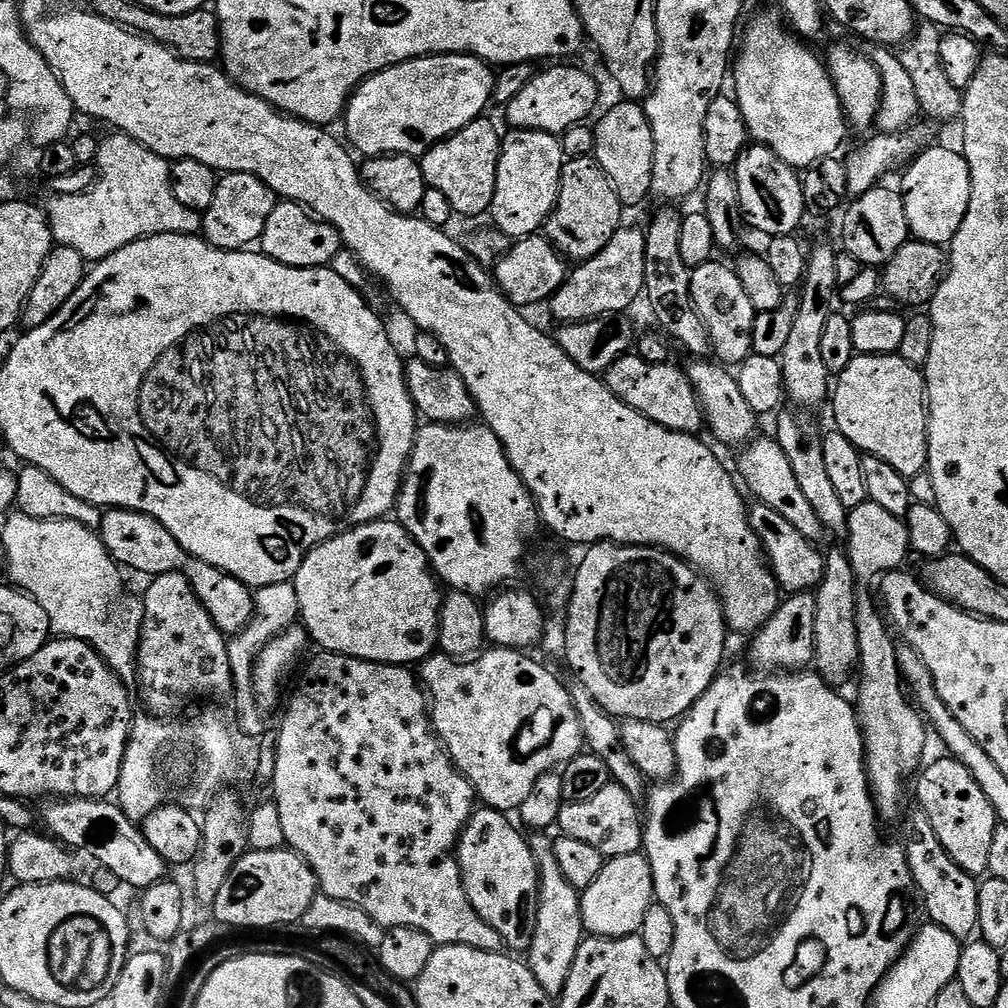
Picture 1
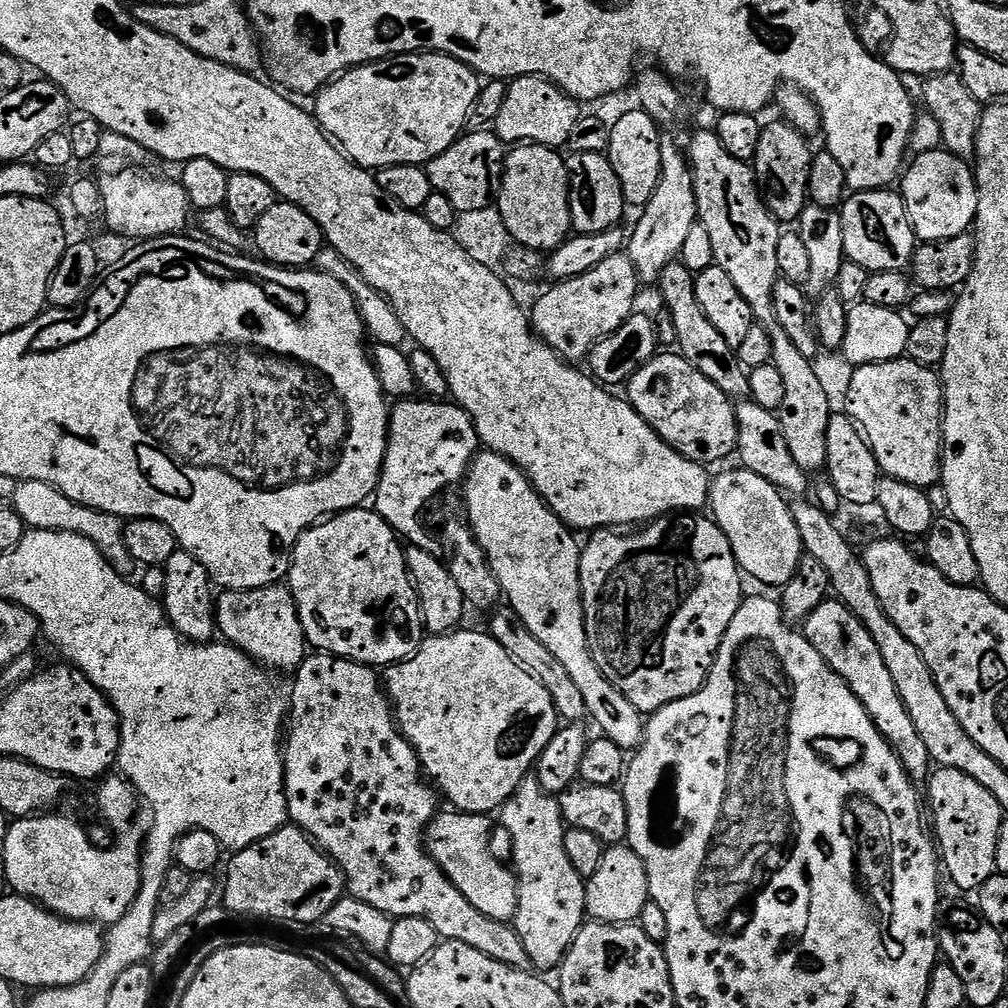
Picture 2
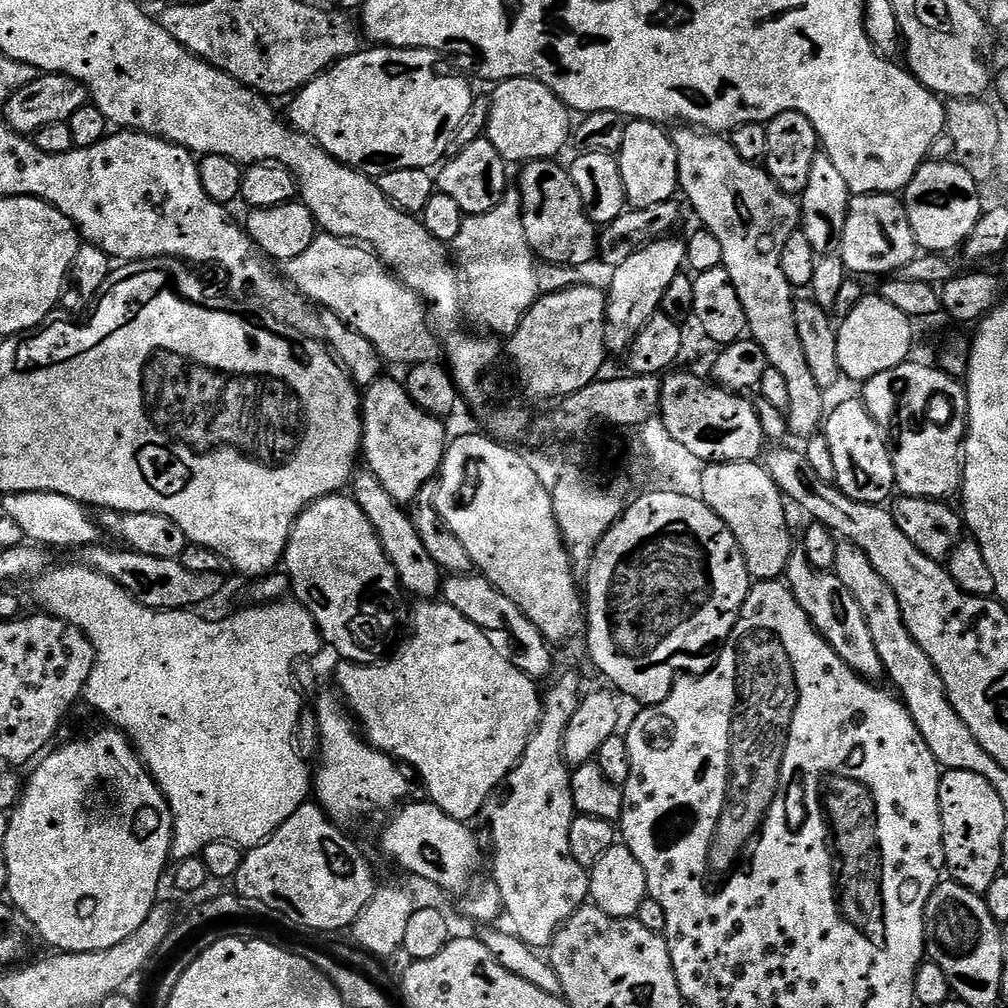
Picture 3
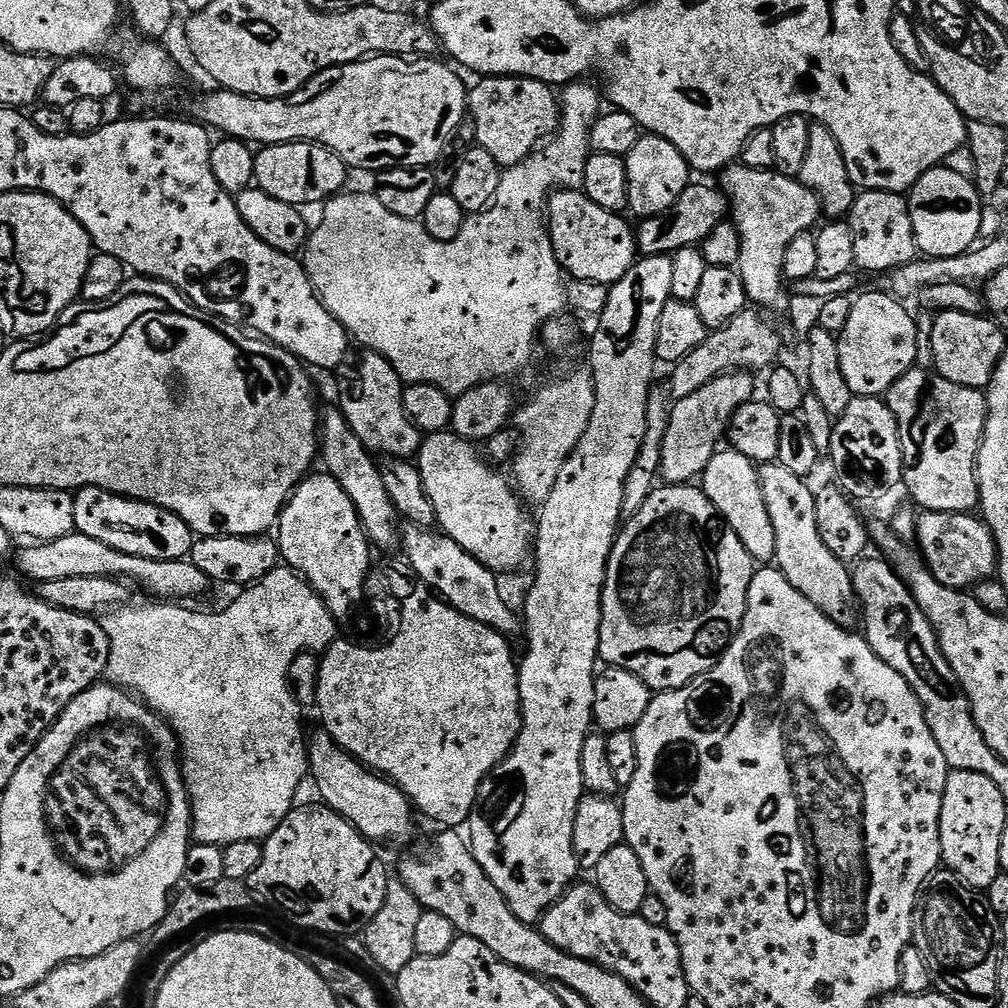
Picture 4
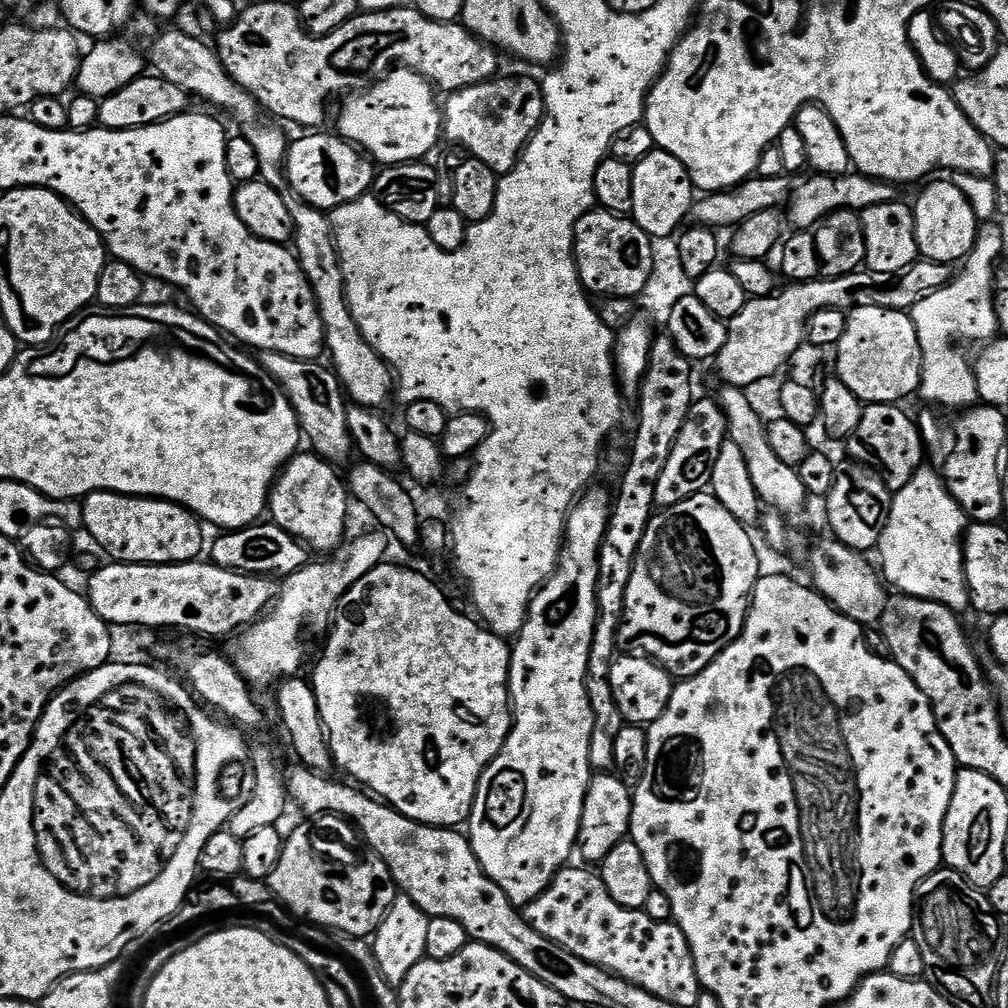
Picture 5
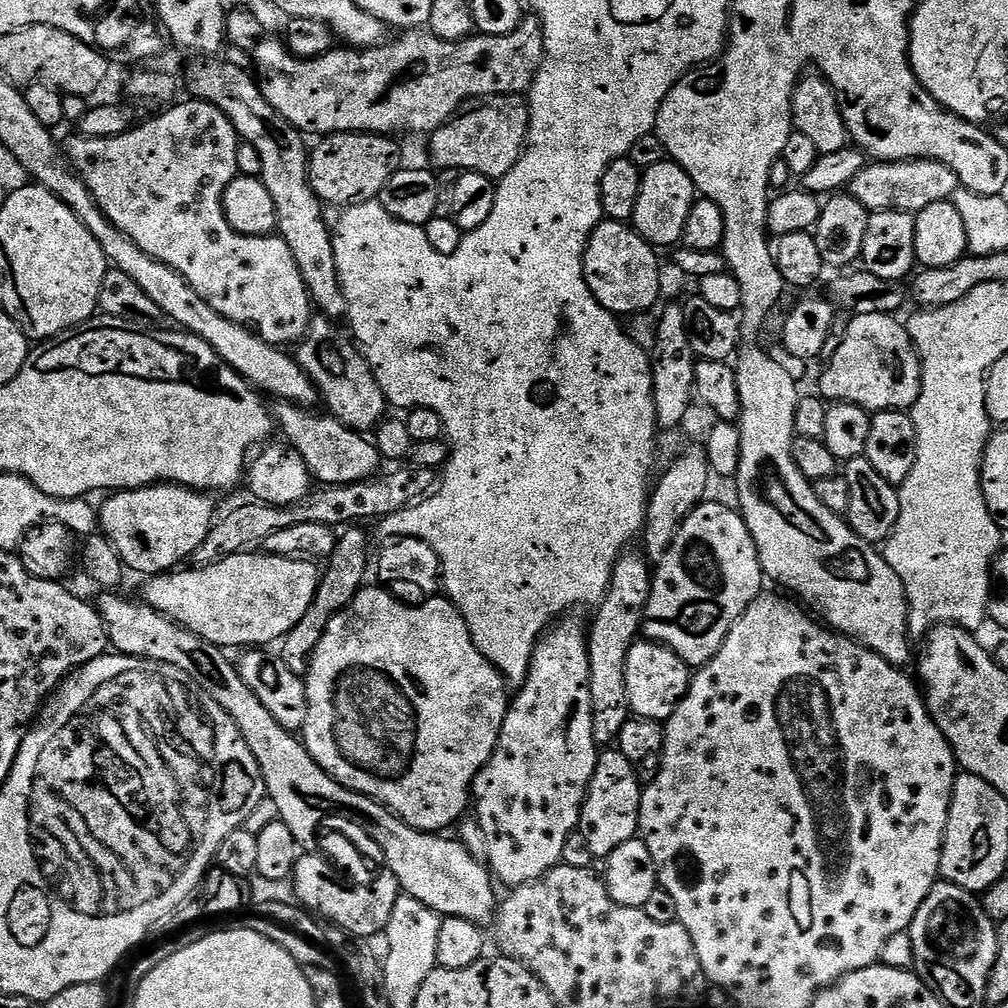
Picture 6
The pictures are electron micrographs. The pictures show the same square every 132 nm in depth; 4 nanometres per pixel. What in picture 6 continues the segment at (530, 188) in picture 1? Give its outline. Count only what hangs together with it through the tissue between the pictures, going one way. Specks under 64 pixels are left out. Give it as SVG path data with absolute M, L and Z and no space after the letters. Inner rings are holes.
M603 219L590 234L584 251L584 277L593 298L605 310L620 318L633 313L655 309L661 299L659 272L661 261L656 261L657 249L644 240L623 220Z

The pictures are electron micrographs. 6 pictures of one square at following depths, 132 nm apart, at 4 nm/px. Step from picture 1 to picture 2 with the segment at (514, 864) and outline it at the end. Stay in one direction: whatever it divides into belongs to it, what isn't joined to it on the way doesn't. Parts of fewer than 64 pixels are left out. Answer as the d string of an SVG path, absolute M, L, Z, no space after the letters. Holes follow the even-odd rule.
M455 810L441 811L435 820L428 824L426 833L426 847L428 853L434 858L434 862L450 878L450 882L474 906L474 910L482 910L486 918L503 920L505 922L515 921L518 910L518 886L516 885L515 871L507 863L503 864L498 857L492 853L492 824L487 815L465 814Z

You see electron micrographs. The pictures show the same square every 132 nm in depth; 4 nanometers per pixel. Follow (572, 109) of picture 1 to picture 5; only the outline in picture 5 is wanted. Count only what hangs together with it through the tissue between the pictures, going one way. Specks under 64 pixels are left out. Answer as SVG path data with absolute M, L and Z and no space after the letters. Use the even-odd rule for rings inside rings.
M504 76L484 80L469 88L463 88L451 93L442 104L442 132L448 136L453 145L465 148L469 157L474 160L486 162L490 170L497 174L509 172L520 160L520 154L529 140L536 133L536 128L543 122L544 115L544 90L539 79L531 80L528 76Z

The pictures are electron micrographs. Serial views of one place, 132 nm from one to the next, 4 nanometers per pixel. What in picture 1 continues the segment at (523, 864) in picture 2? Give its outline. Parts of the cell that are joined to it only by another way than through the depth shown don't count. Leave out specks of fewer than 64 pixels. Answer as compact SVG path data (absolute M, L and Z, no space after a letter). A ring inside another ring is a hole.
M536 834L530 840L532 857L536 859L536 869L540 872L540 904L536 908L536 929L526 953L526 963L534 978L538 978L538 986L542 986L548 996L558 998L564 993L566 978L570 978L574 958L578 958L580 943L586 939L586 933L580 913L581 893L562 878L558 858L554 858L552 840L544 836L547 835Z

